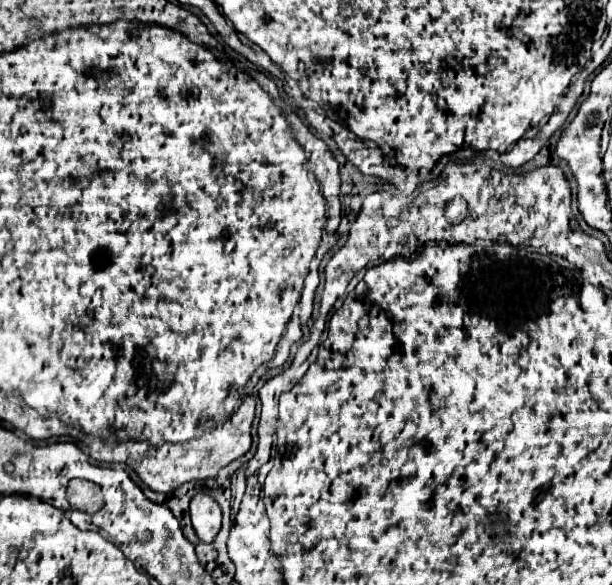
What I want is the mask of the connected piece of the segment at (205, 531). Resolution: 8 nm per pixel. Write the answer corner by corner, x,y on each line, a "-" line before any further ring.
197,493
191,499
191,523
197,533
197,537
203,543
215,541
219,529
221,529
221,509
215,499
211,499
205,493

